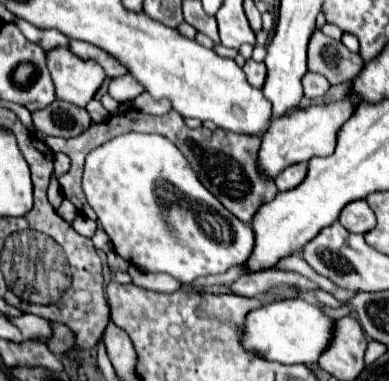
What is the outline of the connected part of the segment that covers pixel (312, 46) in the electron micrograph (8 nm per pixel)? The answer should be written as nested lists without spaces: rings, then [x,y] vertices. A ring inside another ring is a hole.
[[[315,31],[309,41],[309,71],[327,77],[331,85],[347,83],[359,75],[363,61],[359,53],[351,53],[341,41]]]

